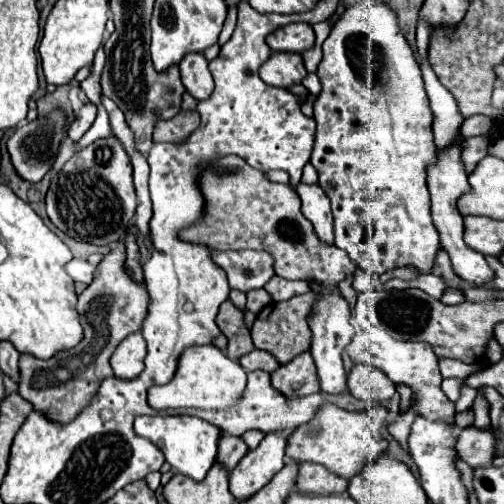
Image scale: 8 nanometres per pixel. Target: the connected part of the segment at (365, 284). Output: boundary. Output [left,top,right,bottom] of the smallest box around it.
[352,270,378,294]

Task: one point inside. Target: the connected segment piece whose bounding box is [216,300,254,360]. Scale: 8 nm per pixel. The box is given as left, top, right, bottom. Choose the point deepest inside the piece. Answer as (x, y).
(230, 319)

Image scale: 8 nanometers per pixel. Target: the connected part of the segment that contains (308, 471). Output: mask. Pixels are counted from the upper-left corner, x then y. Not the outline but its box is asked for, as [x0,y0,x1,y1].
[296,462,348,494]

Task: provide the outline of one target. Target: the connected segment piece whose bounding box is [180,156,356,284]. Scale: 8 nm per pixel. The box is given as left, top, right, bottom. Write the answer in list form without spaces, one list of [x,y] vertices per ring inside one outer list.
[[[224,156],[210,162],[200,176],[200,190],[206,200],[204,218],[180,232],[188,242],[208,244],[212,250],[264,250],[274,258],[274,272],[288,280],[316,280],[336,284],[356,270],[344,250],[318,238],[312,222],[300,210],[300,196],[290,184],[268,180],[262,170],[248,166],[238,156]]]

